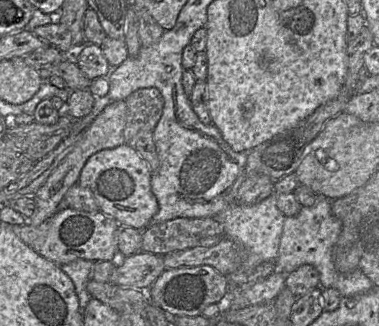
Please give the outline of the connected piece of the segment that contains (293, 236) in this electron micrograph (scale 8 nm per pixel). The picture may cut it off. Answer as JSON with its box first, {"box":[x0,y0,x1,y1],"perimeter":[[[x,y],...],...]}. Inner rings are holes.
{"box":[276,196,351,289],"perimeter":[[[318,196],[314,205],[302,206],[297,215],[285,217],[276,259],[277,271],[289,274],[302,265],[312,265],[319,273],[320,288],[322,289],[324,289],[324,281],[334,278],[334,275],[351,275],[351,272],[339,272],[333,260],[334,247],[342,231],[342,222],[332,213],[332,201],[332,199]]]}

